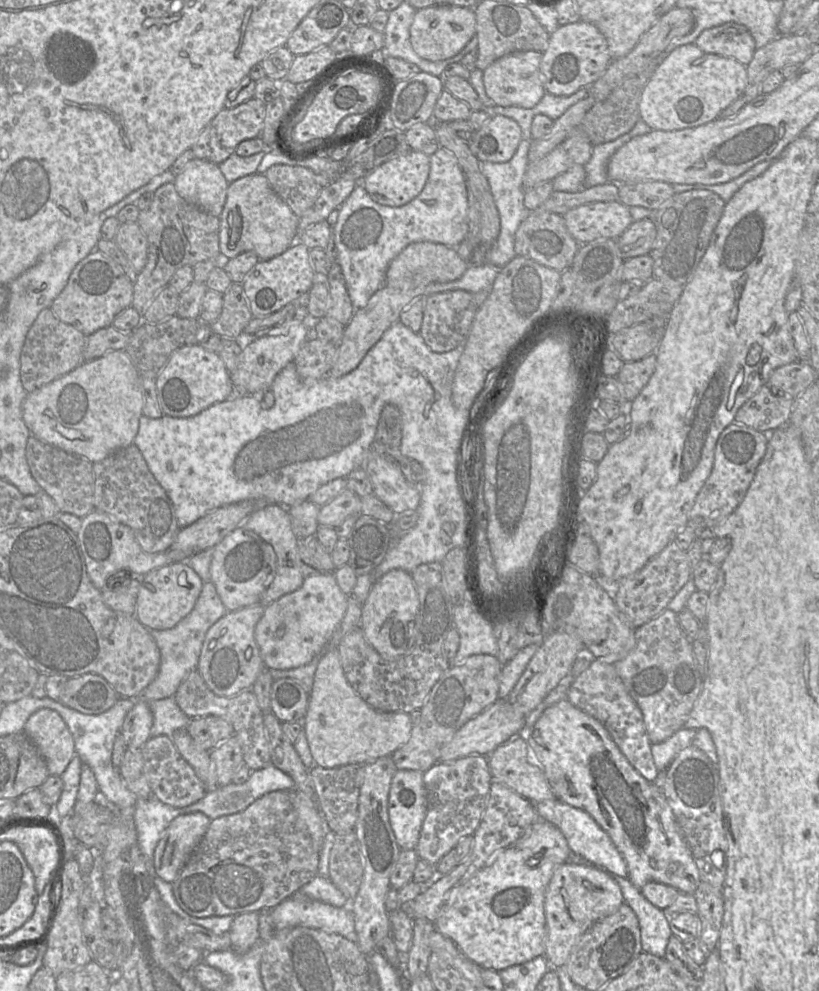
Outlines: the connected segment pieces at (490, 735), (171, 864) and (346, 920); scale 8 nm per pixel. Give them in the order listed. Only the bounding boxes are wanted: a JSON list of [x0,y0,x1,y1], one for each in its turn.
[[440,698,527,762],[154,812,211,883],[270,891,357,943]]

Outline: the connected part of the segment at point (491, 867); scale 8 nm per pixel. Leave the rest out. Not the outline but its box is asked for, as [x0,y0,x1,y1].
[434,846,558,970]

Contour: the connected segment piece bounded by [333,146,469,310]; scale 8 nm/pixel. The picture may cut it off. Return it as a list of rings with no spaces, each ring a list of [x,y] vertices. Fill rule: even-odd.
[[[440,146],[430,155],[430,172],[421,193],[409,203],[390,207],[375,202],[362,183],[357,183],[349,197],[335,214],[333,231],[337,247],[337,261],[345,278],[348,294],[354,309],[365,307],[372,295],[385,284],[390,262],[411,243],[434,242],[457,247],[468,233],[468,190],[465,175],[454,153]]]

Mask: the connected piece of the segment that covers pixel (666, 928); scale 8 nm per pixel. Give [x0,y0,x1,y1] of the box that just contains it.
[613,876,672,957]

